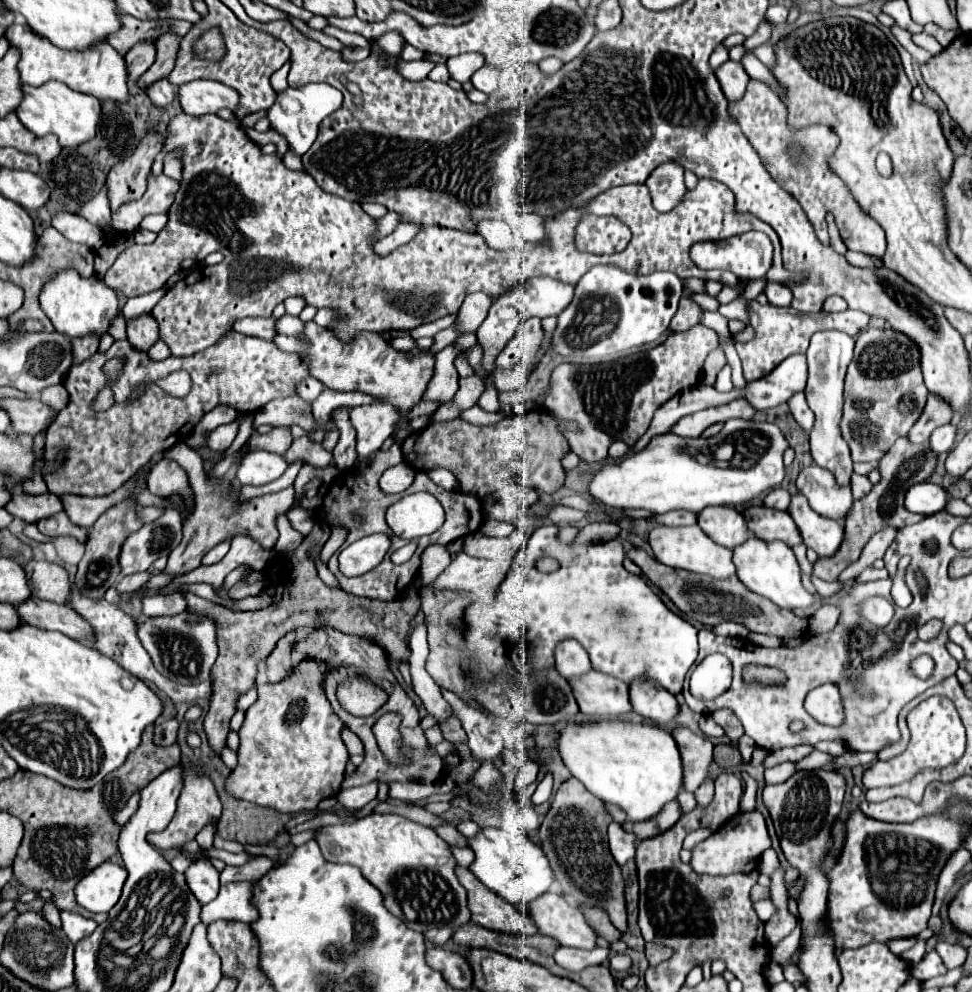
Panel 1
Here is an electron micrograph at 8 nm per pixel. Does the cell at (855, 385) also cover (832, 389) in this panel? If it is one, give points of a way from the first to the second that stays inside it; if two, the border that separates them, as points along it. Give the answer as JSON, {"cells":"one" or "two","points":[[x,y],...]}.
{"cells":"two","points":[[853,462],[850,448],[842,437],[839,424],[843,415],[845,376],[848,365],[853,359],[855,338]]}

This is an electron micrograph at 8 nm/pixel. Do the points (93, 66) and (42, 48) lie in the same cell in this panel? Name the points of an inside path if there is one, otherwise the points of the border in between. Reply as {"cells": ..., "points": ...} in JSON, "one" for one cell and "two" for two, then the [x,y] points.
{"cells":"one","points":[[66,63]]}

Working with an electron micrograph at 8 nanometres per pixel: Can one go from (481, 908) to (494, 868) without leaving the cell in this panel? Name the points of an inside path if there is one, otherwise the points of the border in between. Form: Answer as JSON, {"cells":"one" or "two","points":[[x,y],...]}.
{"cells":"two","points":[[469,869],[496,895],[508,901],[508,903],[517,907],[520,911],[528,913]]}

